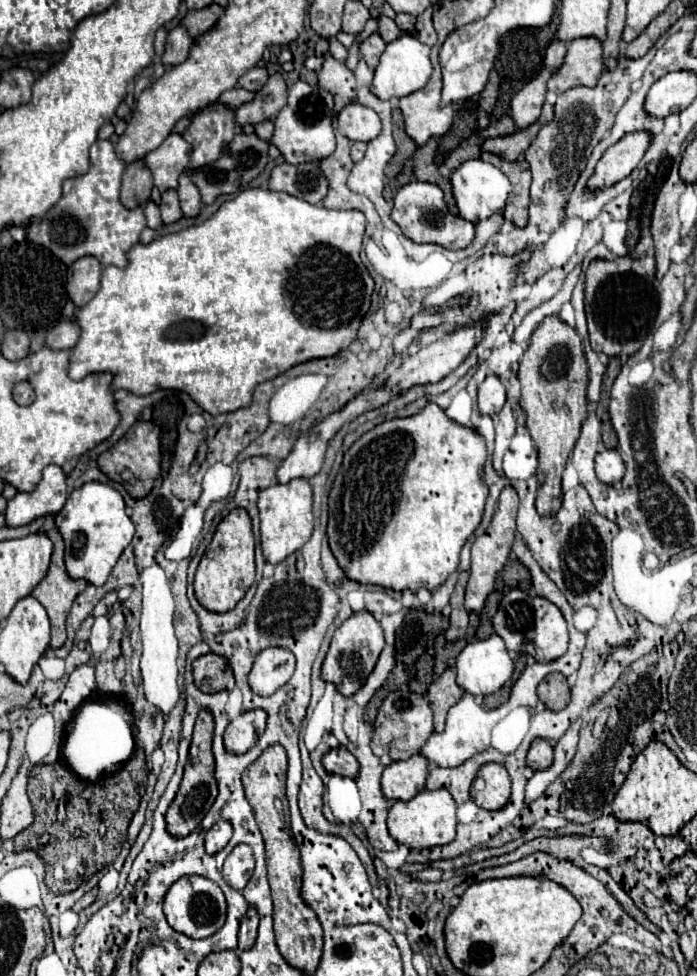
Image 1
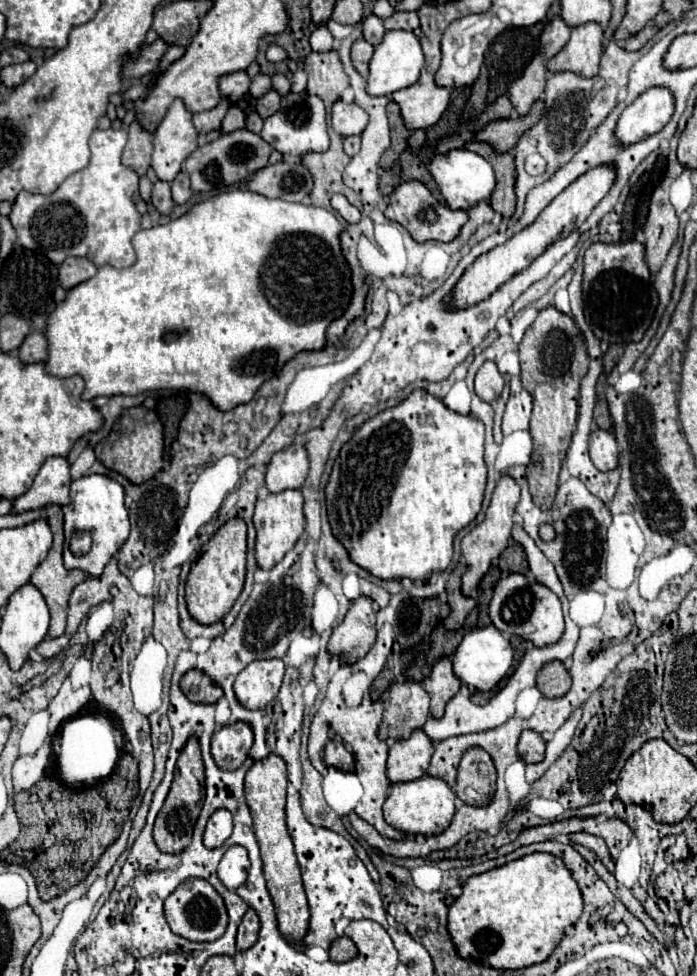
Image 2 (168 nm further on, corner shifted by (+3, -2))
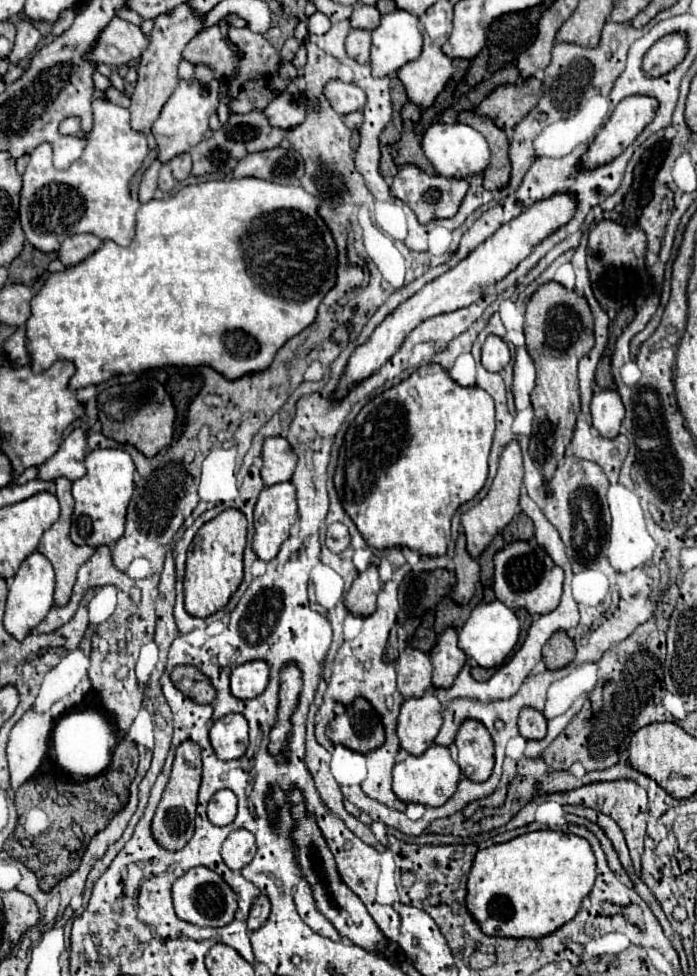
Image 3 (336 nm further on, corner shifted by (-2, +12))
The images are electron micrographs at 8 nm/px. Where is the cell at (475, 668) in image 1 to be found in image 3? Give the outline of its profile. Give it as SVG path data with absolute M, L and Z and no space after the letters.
M494 600L494 602L484 602L484 604L478 604L468 622L462 626L460 630L460 638L458 638L458 646L466 652L466 656L474 658L480 666L484 668L494 668L494 666L500 666L508 654L514 650L514 646L518 644L518 634L520 634L520 622L516 618L516 614L504 606L500 600Z

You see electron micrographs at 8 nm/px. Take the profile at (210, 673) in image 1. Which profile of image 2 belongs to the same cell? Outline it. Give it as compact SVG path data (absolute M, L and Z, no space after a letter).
M189 670L181 678L181 690L191 702L201 702L201 704L213 704L223 696L223 688L209 680L205 672L201 670Z

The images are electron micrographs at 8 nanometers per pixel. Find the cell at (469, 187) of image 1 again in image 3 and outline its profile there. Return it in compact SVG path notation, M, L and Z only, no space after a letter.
M432 124L422 136L422 152L432 162L434 170L446 178L468 178L472 174L482 174L490 162L490 148L486 138L468 124Z

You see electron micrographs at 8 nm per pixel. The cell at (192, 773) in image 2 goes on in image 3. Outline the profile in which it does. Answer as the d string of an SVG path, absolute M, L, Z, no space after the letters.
M186 740L176 748L170 780L166 784L166 790L162 794L162 800L160 800L160 804L156 808L156 814L154 814L154 820L152 820L152 836L158 842L158 846L162 846L166 850L180 850L192 838L200 778L202 778L200 748L198 748L196 742Z

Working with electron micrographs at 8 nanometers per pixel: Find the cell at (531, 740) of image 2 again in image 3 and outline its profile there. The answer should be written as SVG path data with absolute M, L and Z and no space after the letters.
M522 708L522 714L518 718L518 728L526 740L540 740L546 736L546 718L540 710Z

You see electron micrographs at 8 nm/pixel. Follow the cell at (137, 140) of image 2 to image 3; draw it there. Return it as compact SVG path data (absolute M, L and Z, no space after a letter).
M190 4L176 6L174 10L170 10L170 14L160 14L158 18L154 18L154 28L148 36L150 42L140 58L136 90L130 98L132 100L130 114L132 114L134 130L140 130L144 134L150 132L154 120L160 116L162 106L166 104L166 100L178 86L178 64L182 60L182 50L198 32L204 30L204 20L206 20L206 16L196 16Z

